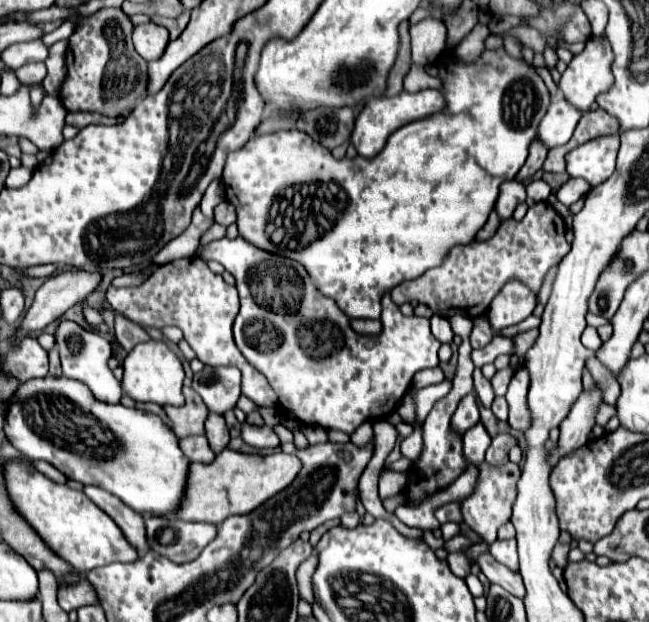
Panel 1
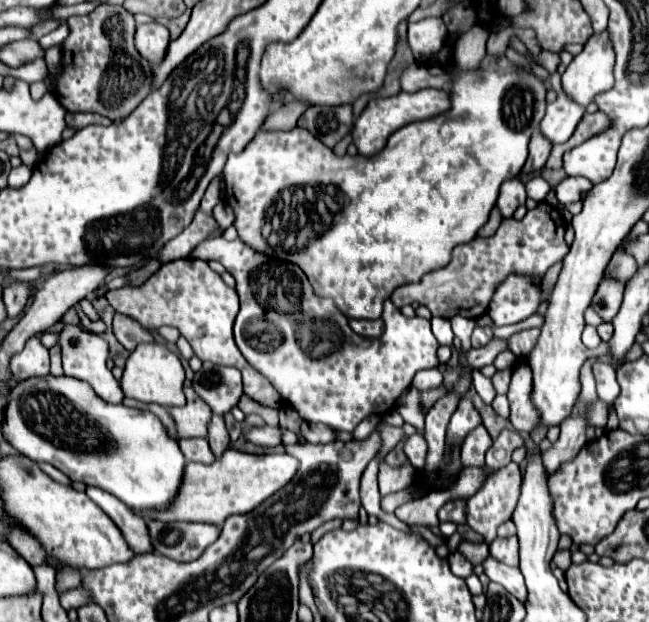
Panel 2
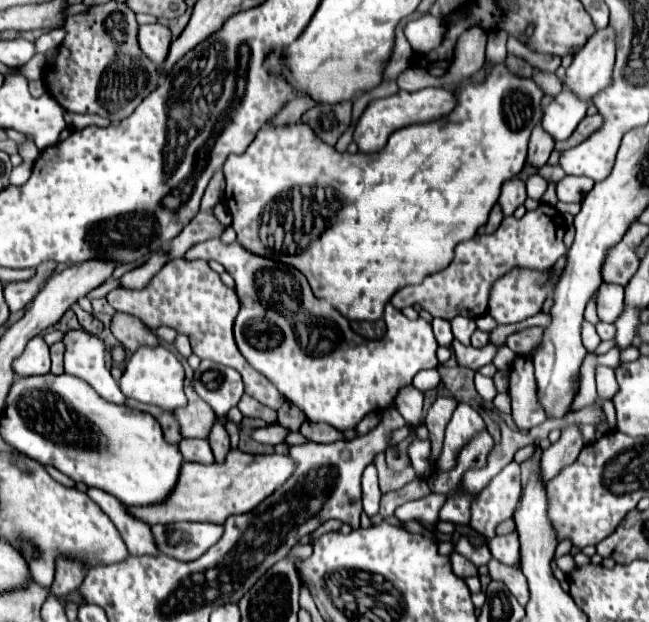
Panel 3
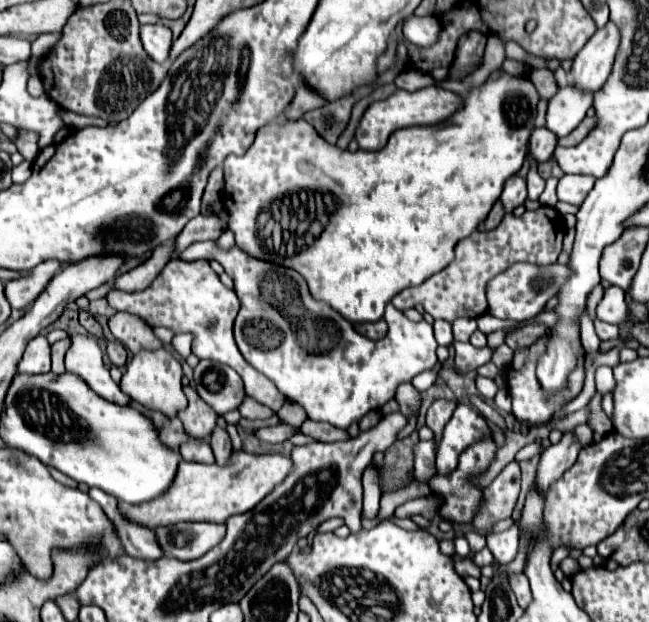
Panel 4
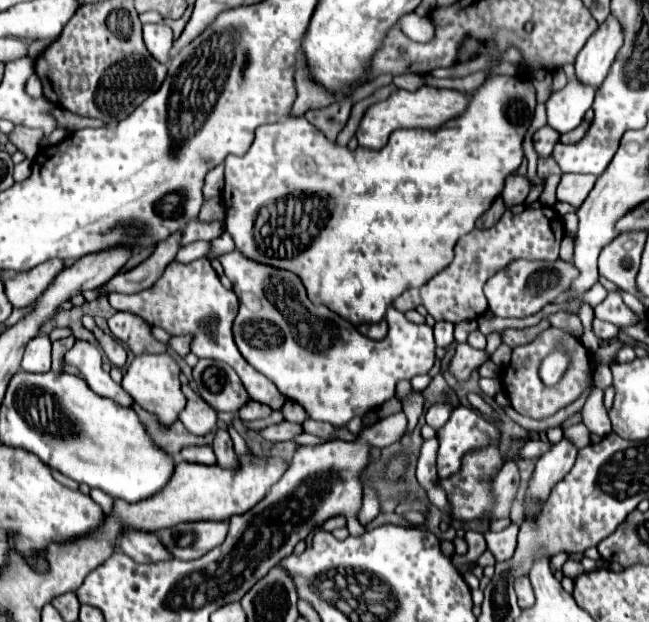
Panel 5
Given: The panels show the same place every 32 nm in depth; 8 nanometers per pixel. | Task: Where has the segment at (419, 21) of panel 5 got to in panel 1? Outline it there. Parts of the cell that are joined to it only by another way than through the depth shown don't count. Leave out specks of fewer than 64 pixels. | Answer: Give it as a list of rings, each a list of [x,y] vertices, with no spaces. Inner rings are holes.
[[[420,20],[418,24],[410,26],[412,36],[412,60],[420,66],[434,64],[440,54],[444,52],[446,44],[446,26],[440,20]]]

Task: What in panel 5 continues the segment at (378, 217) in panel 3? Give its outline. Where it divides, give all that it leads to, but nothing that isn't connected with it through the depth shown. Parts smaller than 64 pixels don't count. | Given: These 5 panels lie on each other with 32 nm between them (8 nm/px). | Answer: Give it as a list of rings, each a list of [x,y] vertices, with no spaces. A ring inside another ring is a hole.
[[[490,76],[478,90],[474,90],[468,96],[468,108],[442,124],[436,130],[394,130],[388,144],[382,150],[368,150],[368,148],[356,148],[354,152],[348,148],[342,148],[326,136],[320,136],[316,128],[304,116],[298,118],[286,118],[276,124],[266,124],[256,130],[256,140],[250,146],[250,150],[244,156],[228,156],[224,162],[224,206],[226,206],[226,230],[232,234],[236,248],[244,252],[244,256],[262,262],[262,264],[272,264],[276,268],[284,268],[290,272],[296,272],[308,290],[308,296],[314,300],[314,304],[326,304],[330,310],[340,314],[352,324],[364,324],[364,322],[380,322],[384,318],[386,308],[392,304],[396,296],[400,296],[408,288],[416,288],[426,284],[434,274],[444,270],[452,260],[454,260],[454,246],[456,242],[470,234],[476,226],[476,220],[488,212],[492,206],[492,200],[496,200],[502,192],[504,180],[514,174],[522,160],[524,160],[524,148],[522,142],[526,138],[526,132],[532,124],[534,118],[534,108],[536,108],[536,90],[532,82],[522,80],[522,78],[512,78],[512,76]]]

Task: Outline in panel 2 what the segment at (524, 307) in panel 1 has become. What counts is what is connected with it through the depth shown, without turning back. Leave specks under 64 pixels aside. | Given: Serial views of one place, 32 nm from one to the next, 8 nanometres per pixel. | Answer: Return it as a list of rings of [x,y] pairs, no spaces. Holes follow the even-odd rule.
[[[508,276],[500,290],[494,292],[494,298],[488,308],[488,316],[494,326],[508,326],[526,320],[536,312],[540,304],[540,286],[534,286],[524,276]]]

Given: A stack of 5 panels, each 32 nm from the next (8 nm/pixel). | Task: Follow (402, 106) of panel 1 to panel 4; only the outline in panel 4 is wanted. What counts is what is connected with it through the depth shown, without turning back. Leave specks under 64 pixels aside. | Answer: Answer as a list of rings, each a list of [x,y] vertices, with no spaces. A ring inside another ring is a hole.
[[[428,86],[428,88],[416,90],[416,92],[396,90],[386,100],[378,100],[368,106],[368,110],[364,112],[364,116],[356,128],[354,138],[362,150],[374,152],[374,150],[380,150],[386,146],[386,142],[394,130],[400,130],[404,126],[438,124],[440,120],[446,120],[450,116],[450,112],[456,112],[458,108],[460,108],[460,96],[450,90],[444,90],[440,86]]]

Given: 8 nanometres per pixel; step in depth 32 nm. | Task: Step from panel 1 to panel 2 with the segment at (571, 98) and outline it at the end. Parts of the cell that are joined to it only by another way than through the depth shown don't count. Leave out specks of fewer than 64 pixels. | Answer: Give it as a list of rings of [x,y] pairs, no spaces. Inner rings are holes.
[[[608,32],[594,34],[562,74],[562,92],[586,108],[596,94],[612,88],[612,66],[614,50]]]

